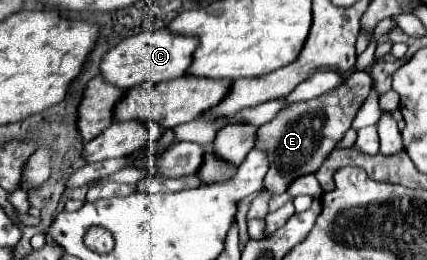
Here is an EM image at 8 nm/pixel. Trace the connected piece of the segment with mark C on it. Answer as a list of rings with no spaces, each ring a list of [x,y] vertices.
[[[167,28],[153,30],[153,32],[141,32],[137,36],[129,36],[121,40],[115,48],[105,52],[101,58],[99,70],[107,84],[117,86],[121,90],[129,90],[145,82],[175,80],[187,72],[195,48],[197,48],[197,38],[177,36],[177,34],[171,34]]]

